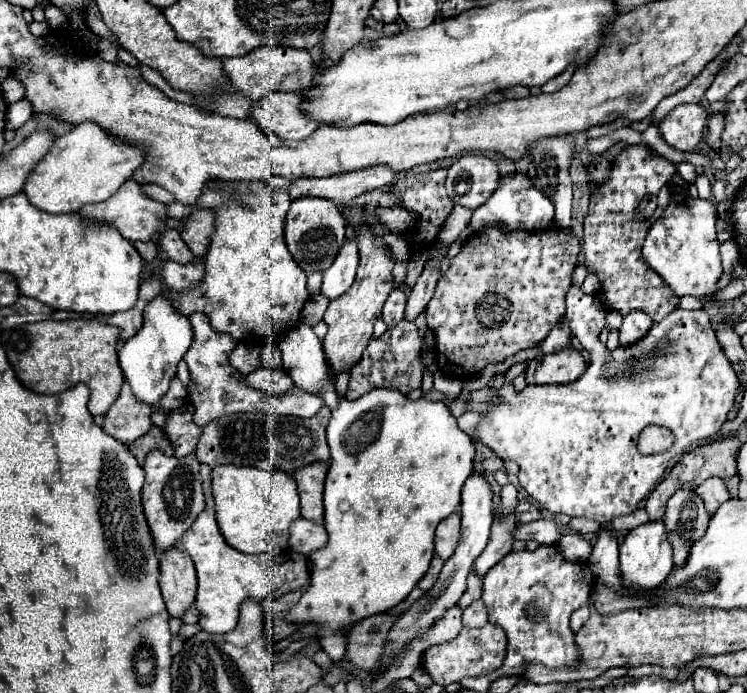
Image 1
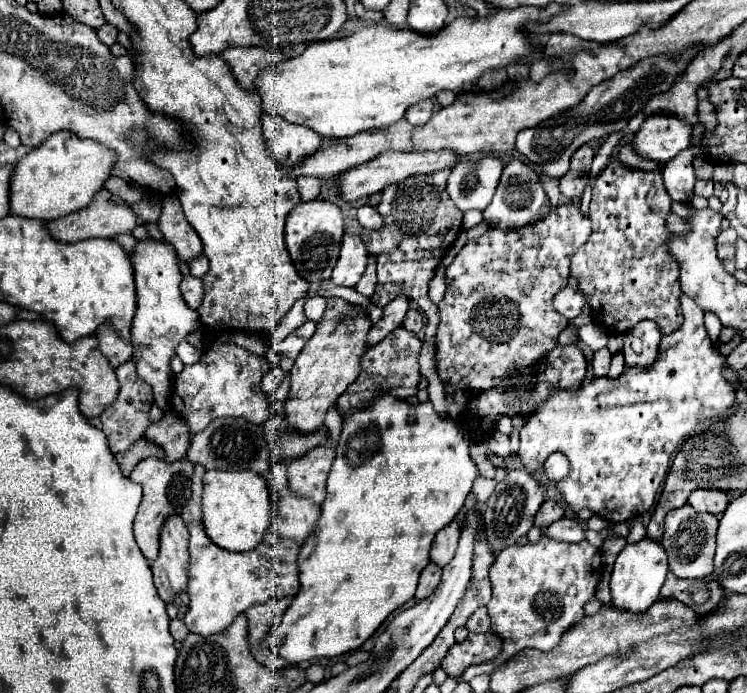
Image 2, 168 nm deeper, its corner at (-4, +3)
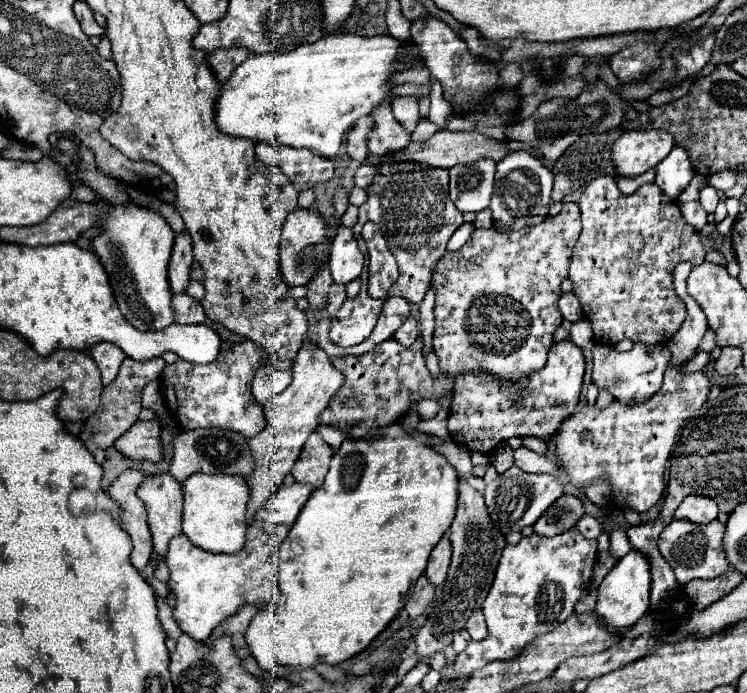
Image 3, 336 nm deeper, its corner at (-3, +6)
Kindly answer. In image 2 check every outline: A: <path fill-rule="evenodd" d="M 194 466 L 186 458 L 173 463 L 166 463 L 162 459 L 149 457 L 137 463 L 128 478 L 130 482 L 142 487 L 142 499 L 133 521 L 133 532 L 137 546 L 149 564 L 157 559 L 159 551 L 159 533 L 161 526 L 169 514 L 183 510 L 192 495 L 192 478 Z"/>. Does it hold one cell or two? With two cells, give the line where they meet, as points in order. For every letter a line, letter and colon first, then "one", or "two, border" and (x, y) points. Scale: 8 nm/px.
A: one

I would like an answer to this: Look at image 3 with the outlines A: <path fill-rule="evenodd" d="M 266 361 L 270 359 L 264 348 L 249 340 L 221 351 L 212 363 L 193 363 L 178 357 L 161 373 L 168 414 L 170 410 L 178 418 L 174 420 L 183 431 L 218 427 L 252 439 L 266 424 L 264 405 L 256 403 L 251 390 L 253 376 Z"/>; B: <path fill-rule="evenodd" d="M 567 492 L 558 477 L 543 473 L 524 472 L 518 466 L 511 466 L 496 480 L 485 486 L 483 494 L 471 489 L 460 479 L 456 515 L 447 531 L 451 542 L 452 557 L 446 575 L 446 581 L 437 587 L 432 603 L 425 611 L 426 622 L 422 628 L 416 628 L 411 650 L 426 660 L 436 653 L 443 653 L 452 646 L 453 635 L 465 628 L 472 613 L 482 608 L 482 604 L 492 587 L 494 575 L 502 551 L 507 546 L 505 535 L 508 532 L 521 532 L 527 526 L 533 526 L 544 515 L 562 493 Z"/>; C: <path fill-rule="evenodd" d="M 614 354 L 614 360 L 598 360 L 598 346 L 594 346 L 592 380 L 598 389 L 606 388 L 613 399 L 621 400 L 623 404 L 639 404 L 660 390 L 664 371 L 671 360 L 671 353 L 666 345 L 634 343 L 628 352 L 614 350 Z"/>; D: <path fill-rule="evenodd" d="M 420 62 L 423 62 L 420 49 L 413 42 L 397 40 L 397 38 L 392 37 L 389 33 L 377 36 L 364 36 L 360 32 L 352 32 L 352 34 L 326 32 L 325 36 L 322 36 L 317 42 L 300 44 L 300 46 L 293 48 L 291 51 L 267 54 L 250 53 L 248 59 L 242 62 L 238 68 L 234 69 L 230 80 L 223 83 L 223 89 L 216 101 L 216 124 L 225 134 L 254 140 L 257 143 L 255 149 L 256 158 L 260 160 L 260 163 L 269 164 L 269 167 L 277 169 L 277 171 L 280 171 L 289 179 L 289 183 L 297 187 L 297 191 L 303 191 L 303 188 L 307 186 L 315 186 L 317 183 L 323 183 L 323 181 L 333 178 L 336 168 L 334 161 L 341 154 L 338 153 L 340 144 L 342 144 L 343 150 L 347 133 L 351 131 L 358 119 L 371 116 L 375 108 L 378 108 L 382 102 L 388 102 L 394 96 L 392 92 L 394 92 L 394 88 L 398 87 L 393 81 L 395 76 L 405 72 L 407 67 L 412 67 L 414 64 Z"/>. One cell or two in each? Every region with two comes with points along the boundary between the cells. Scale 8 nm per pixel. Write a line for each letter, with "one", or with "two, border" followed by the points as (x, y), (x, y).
A: one
B: two, border (483, 494), (485, 507), (491, 522), (504, 535)
C: one
D: two, border (257, 143), (259, 141), (276, 142), (285, 146), (307, 147), (317, 154), (334, 159)

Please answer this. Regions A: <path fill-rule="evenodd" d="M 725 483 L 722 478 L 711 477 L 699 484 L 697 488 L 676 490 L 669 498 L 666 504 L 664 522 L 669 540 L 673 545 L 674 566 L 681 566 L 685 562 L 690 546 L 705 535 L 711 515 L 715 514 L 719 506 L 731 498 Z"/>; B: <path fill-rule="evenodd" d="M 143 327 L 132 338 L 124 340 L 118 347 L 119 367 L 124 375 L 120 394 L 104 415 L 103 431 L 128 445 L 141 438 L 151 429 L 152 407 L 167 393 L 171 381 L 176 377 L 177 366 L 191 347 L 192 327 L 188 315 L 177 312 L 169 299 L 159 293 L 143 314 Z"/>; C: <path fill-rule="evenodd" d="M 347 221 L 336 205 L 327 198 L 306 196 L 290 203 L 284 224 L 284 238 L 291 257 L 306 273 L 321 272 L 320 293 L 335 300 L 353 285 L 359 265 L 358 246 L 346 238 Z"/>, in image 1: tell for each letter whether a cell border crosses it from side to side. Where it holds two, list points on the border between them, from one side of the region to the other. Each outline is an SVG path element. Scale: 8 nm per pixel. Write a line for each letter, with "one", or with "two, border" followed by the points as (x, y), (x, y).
A: two, border (694, 488), (702, 502), (710, 515)
B: two, border (124, 381), (139, 401), (151, 407)
C: two, border (347, 240), (338, 250), (331, 265), (322, 273)

